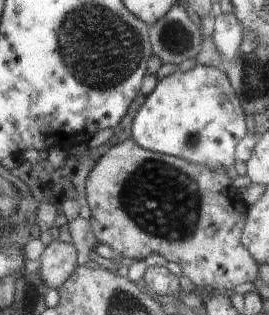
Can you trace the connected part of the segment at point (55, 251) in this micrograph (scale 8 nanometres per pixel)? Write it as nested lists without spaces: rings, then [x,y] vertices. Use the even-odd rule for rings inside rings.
[[[53,240],[41,254],[40,273],[42,282],[49,288],[62,286],[77,267],[78,253],[72,243]]]

